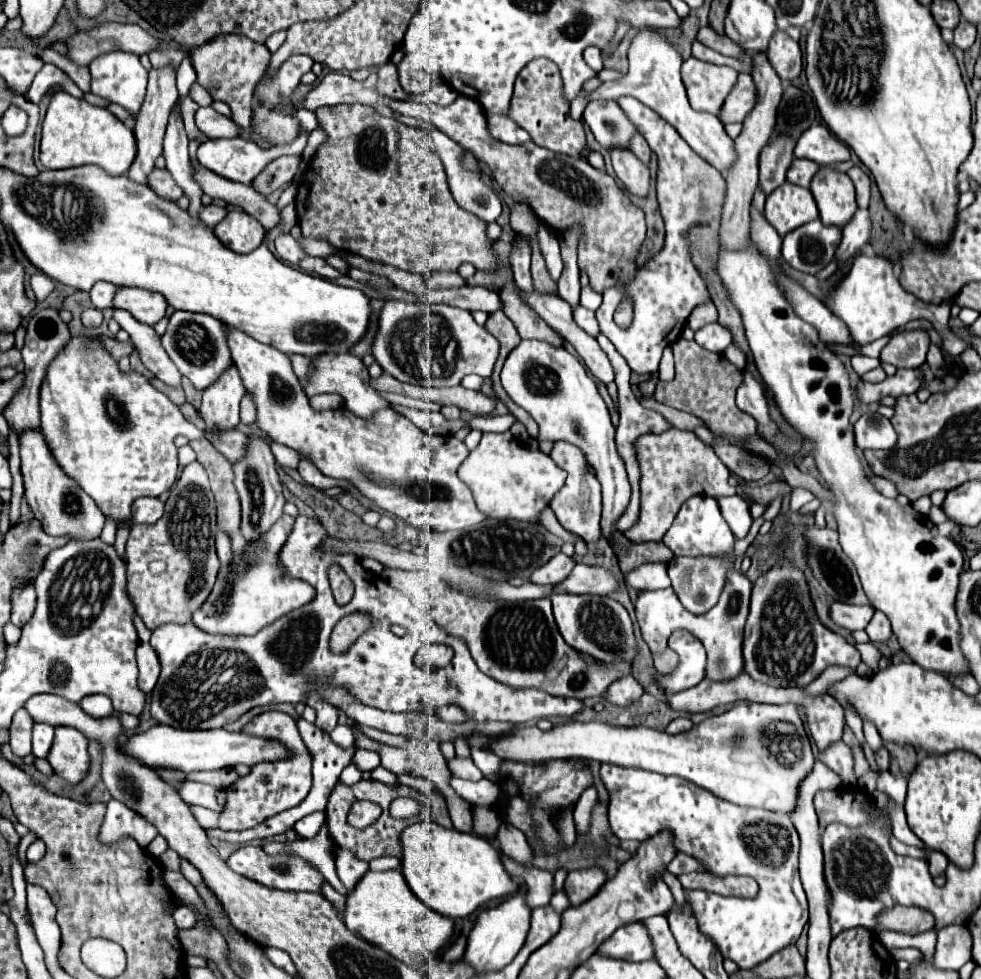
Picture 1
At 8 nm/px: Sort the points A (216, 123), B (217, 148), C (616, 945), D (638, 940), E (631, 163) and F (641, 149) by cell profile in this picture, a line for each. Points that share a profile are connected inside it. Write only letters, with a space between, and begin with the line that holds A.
A
B
C D
E
F

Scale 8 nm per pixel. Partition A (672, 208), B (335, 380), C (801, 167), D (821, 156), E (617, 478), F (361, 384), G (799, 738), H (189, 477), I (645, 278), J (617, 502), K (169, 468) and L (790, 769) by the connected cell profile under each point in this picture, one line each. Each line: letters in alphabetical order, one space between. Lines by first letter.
A I
B F
C
D
E J
G L
H
K

